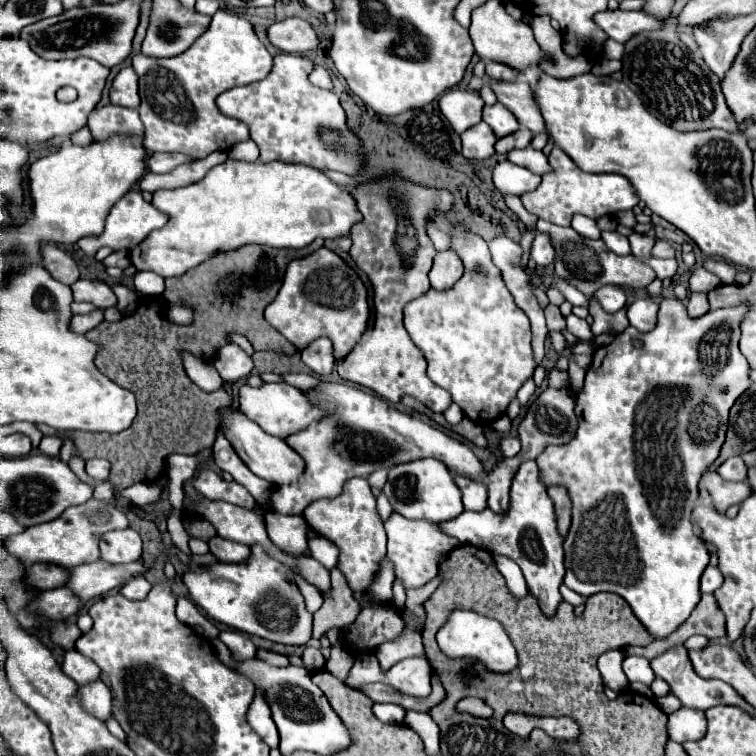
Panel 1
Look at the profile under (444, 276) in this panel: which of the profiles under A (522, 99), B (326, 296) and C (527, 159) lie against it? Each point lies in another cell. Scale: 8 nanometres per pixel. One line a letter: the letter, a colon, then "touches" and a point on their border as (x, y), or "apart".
A: apart
B: apart
C: apart

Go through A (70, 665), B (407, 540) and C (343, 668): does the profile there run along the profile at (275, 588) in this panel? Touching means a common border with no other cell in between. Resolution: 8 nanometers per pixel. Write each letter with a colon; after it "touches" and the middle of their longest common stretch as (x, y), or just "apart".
A: apart
B: apart
C: apart

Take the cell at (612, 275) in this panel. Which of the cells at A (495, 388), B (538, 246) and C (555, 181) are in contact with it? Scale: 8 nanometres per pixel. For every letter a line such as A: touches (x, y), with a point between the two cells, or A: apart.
A: apart
B: touches (551, 245)
C: touches (554, 223)

